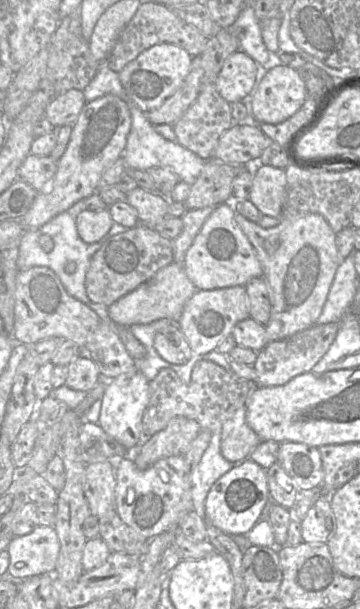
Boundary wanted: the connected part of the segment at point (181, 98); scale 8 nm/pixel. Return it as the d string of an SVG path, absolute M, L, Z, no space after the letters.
M200 56L193 57L190 72L177 91L158 108L146 113L153 125L176 123L201 92L205 71Z

